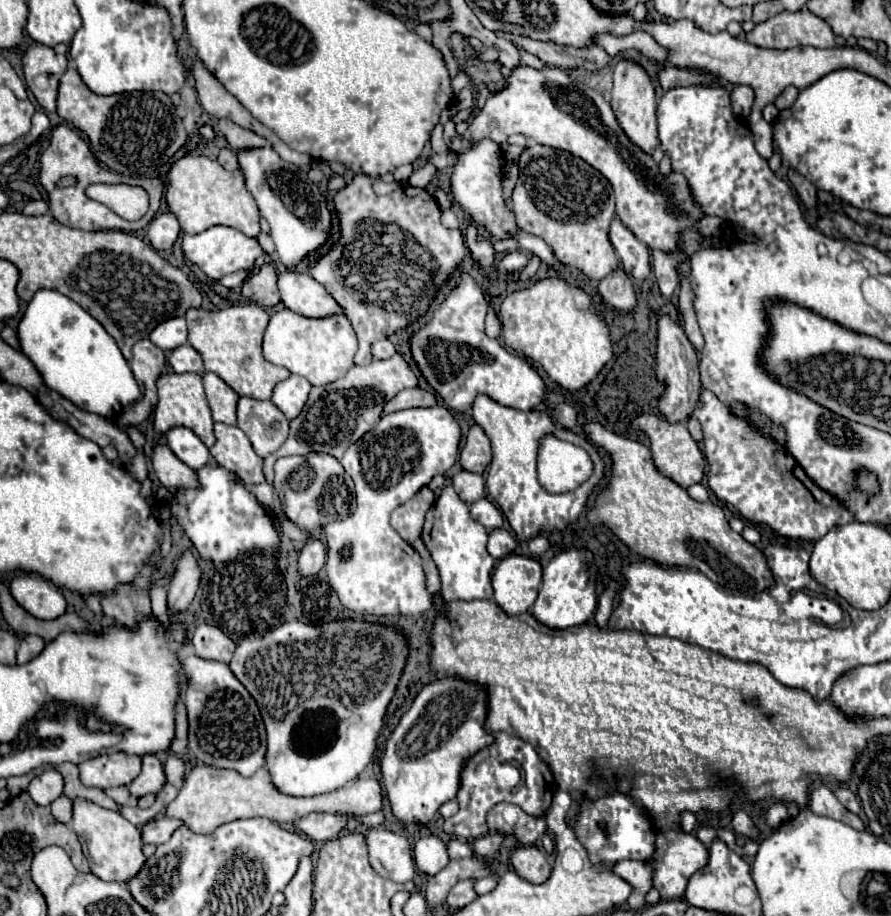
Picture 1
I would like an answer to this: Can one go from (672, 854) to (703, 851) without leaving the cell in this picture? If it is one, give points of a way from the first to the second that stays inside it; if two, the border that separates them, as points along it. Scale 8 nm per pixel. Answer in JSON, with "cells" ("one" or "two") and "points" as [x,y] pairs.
{"cells":"one","points":[[672,851]]}

